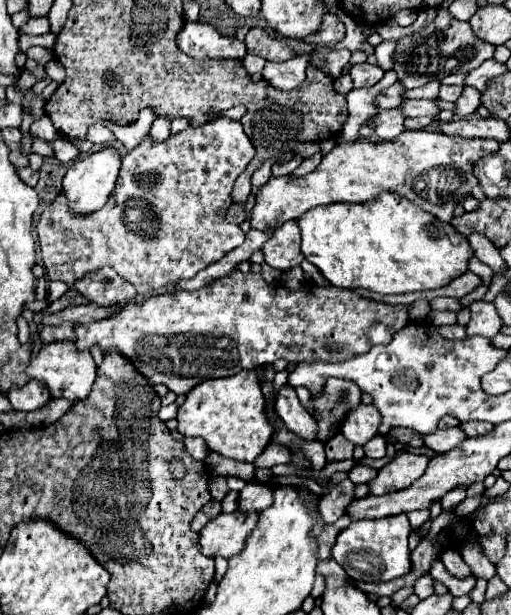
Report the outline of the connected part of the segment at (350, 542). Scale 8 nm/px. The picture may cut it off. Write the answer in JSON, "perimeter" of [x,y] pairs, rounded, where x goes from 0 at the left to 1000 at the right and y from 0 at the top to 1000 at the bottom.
{"perimeter":[[[796,837],[777,841],[746,841],[746,844],[706,844],[687,850],[679,860],[671,860],[659,870],[659,880],[648,893],[652,909],[675,925],[675,932],[687,941],[714,945],[714,948],[738,948],[738,945],[765,945],[773,938],[785,938],[800,932],[804,912],[800,912],[800,889],[796,873],[804,867],[804,854]]]}

